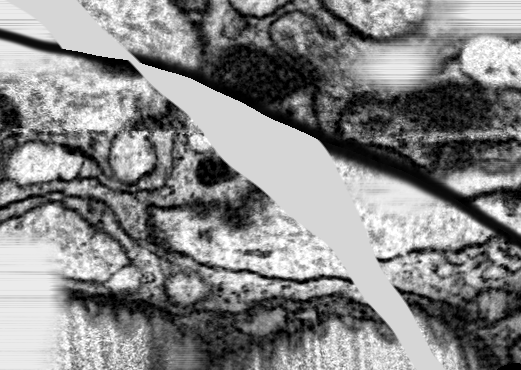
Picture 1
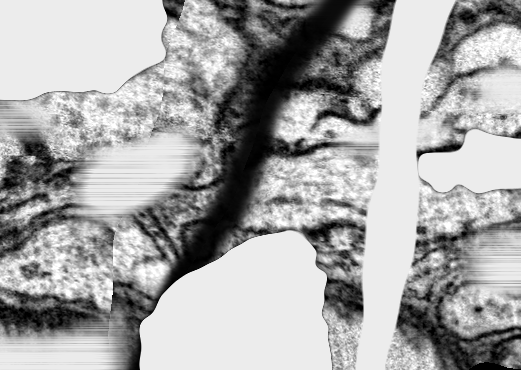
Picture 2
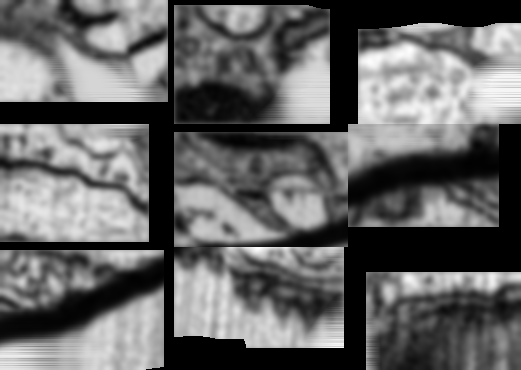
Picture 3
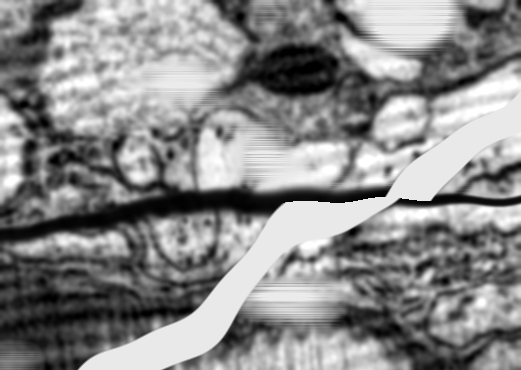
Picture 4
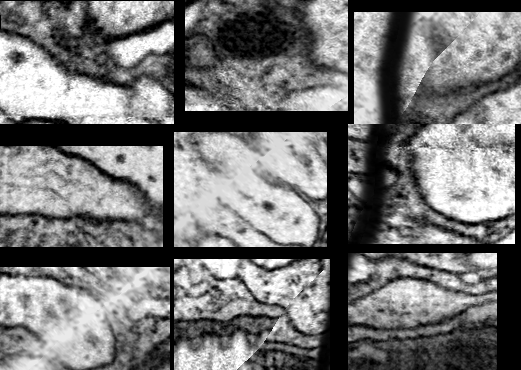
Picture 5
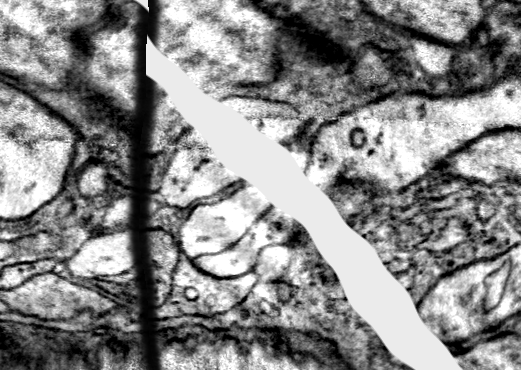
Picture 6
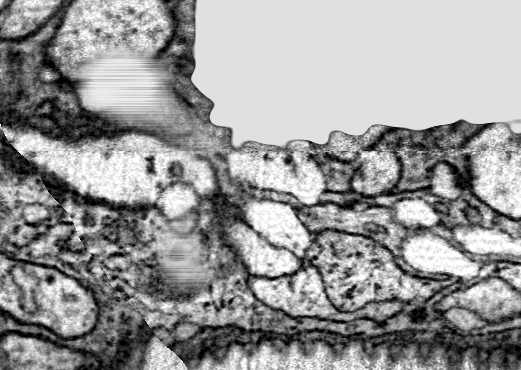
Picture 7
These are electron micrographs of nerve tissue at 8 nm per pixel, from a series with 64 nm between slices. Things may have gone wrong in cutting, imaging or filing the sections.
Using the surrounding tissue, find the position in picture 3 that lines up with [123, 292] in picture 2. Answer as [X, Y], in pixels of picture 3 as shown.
[417, 305]

